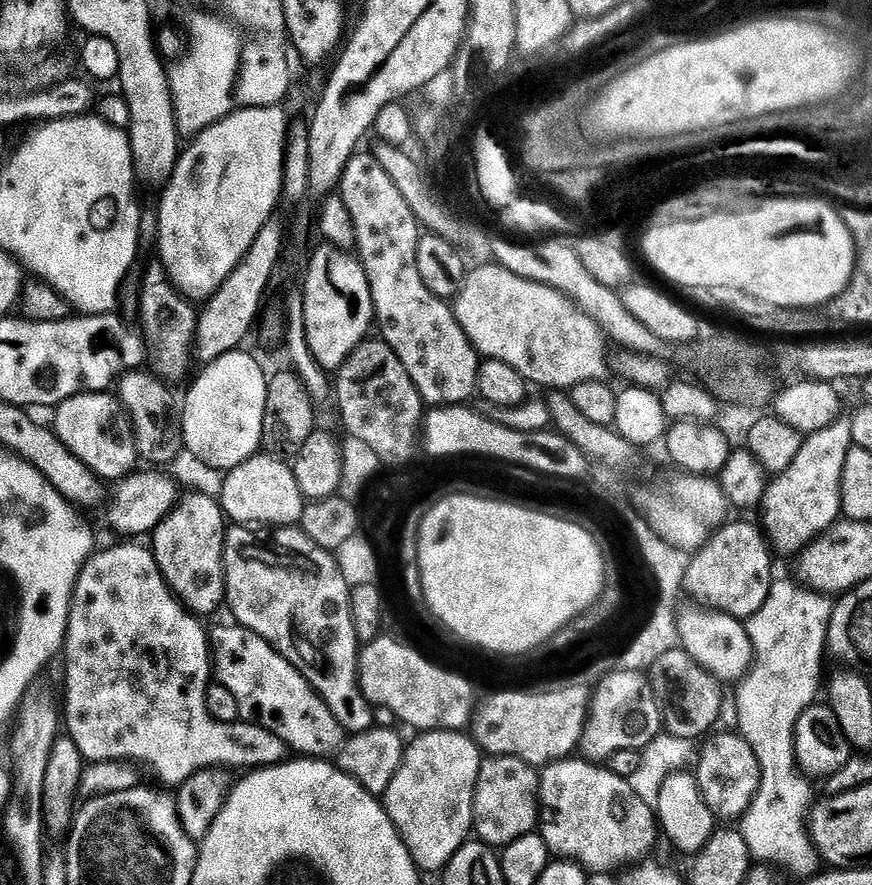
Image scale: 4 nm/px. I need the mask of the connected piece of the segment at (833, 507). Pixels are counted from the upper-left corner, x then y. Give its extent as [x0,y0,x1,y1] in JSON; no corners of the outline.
[764,419,853,553]

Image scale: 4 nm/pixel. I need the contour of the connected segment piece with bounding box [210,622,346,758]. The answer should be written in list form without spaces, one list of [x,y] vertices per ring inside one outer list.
[[[227,622],[221,628],[212,628],[210,632],[210,643],[212,645],[212,662],[214,665],[215,679],[238,702],[240,720],[245,725],[255,726],[265,733],[268,732],[276,740],[281,740],[288,748],[293,748],[293,753],[304,758],[336,758],[344,746],[346,731],[342,725],[341,717],[335,716],[326,706],[326,702],[318,693],[312,689],[312,684],[292,665],[270,642],[266,642],[258,634],[254,634],[241,624]]]

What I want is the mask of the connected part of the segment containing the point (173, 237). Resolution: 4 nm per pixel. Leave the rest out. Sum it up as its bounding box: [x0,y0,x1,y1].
[160,106,288,302]

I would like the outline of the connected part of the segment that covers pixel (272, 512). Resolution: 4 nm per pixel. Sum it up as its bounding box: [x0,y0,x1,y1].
[218,454,306,525]

